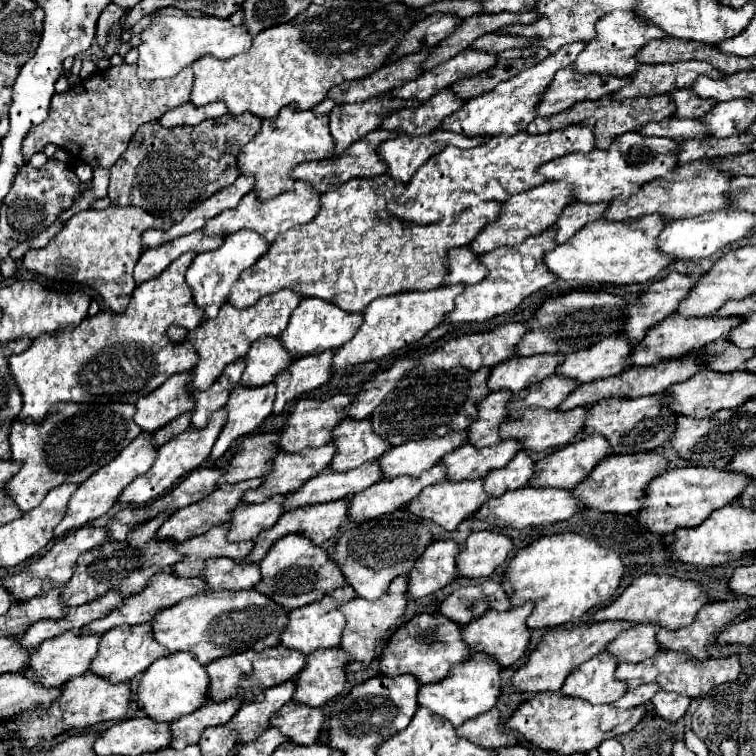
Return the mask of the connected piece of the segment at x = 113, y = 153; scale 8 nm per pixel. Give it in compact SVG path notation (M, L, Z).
M119 65L97 71L89 79L79 81L65 93L51 99L51 109L41 125L31 127L23 141L23 159L29 161L35 153L43 151L47 143L69 151L75 159L97 167L113 167L121 153L127 149L135 131L149 121L161 119L169 109L189 101L193 89L193 69L185 67L179 75L161 81L143 81L137 77L135 65Z

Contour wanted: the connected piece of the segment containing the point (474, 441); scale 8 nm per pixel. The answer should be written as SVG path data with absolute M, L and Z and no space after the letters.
M509 391L489 393L483 401L479 401L477 419L467 429L467 443L473 447L491 447L497 445L499 425L507 417L507 401L511 399Z

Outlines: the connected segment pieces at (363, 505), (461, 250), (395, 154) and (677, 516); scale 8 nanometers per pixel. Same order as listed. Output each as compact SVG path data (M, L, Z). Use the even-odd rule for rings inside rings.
M441 463L423 471L419 477L401 475L397 479L381 479L379 483L355 493L349 499L349 519L359 523L393 513L415 499L425 487L441 483L443 479L445 469L441 467Z
M457 247L449 251L449 273L443 285L455 283L479 283L487 275L487 267L479 261L479 255L469 247Z
M437 129L429 135L419 135L419 137L417 135L399 135L391 141L385 141L379 147L379 155L389 165L387 173L393 179L407 183L411 179L411 175L415 175L415 171L427 159L441 153L447 145L455 145L459 149L471 149L471 147L485 143L487 139L489 137L483 137L483 135L467 137L467 135Z
M687 467L665 471L653 479L645 489L643 507L639 511L639 527L657 535L669 535L679 527L697 527L703 523L715 509L729 505L741 491L747 487L749 479L739 473L727 473L721 469L705 467Z

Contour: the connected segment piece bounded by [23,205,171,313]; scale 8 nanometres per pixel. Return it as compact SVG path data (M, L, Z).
M107 207L103 211L87 209L77 215L73 215L63 231L55 235L47 247L43 249L31 249L23 257L23 265L29 271L35 271L43 277L49 279L63 279L63 281L73 281L81 285L89 285L99 295L103 297L105 305L115 311L123 313L125 307L129 305L131 293L137 287L133 279L133 267L137 265L143 249L141 235L147 229L167 229L171 221L167 219L157 219L149 215L147 211L139 207Z

